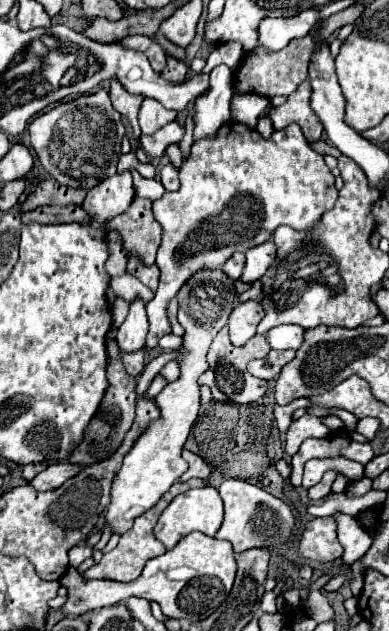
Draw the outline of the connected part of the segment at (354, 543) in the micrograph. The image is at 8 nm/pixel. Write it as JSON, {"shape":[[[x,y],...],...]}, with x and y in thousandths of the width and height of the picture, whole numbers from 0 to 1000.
{"shape":[[[864,811],[864,815],[853,815],[853,821],[869,830],[869,856],[884,865],[879,894],[905,897],[920,884],[931,884],[941,878],[941,872],[956,862],[956,853],[910,818],[889,818],[879,811]]]}

